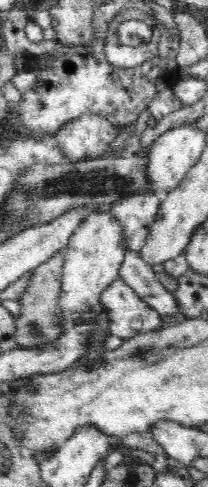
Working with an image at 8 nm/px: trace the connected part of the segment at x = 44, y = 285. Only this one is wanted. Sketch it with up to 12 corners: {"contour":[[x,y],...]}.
{"contour":[[62,248],[30,274],[18,298],[19,348],[56,341]]}

